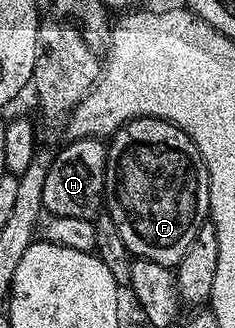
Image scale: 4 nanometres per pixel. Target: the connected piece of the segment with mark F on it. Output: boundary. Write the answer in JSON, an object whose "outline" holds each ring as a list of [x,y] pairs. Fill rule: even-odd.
{"outline":[[[152,116],[128,120],[109,137],[103,191],[106,215],[113,218],[117,231],[121,233],[121,242],[125,242],[132,257],[168,266],[178,265],[211,211],[209,174],[197,146],[185,130],[173,126],[168,120]]]}

